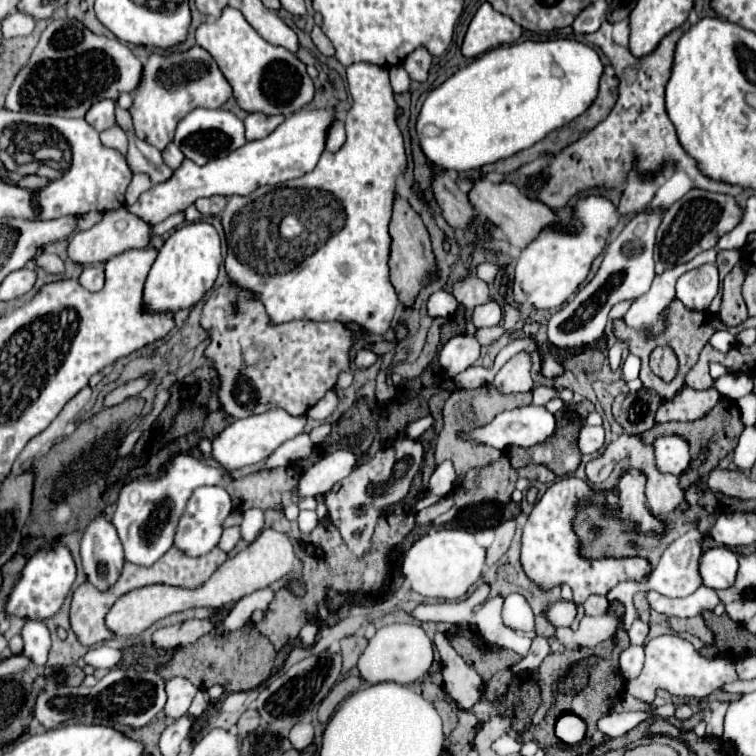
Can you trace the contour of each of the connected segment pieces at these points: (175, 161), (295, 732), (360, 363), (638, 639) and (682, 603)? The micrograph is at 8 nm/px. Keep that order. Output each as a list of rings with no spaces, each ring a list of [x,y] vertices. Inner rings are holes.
[[[171,142],[165,150],[163,150],[163,162],[169,166],[169,168],[179,168],[181,166],[181,162],[185,160],[185,156],[183,156],[183,152]]]
[[[299,721],[289,732],[289,742],[295,750],[305,750],[313,742],[313,725],[311,722]]]
[[[357,350],[353,362],[357,368],[369,368],[373,362],[377,362],[377,356],[371,350]]]
[[[639,618],[633,622],[631,630],[629,630],[629,638],[631,638],[631,644],[643,644],[645,638],[647,638],[647,632],[649,628],[645,626],[645,622],[641,622]]]
[[[701,586],[697,592],[685,598],[667,598],[667,596],[657,596],[655,592],[647,592],[647,600],[653,610],[665,616],[679,616],[679,618],[701,616],[705,610],[715,610],[715,606],[721,602],[717,592],[705,586]]]

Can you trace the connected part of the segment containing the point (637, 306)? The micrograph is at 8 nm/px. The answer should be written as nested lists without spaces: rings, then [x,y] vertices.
[[[707,250],[697,254],[691,262],[681,264],[677,268],[665,270],[663,274],[655,276],[651,290],[647,296],[641,296],[637,300],[633,300],[633,304],[629,306],[629,310],[623,316],[623,322],[629,328],[655,328],[661,330],[663,328],[663,310],[669,306],[669,302],[675,298],[675,282],[681,274],[705,264],[705,262],[715,262],[715,250]]]

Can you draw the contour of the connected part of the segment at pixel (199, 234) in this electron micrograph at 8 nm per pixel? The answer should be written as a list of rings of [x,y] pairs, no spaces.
[[[193,222],[173,232],[157,254],[143,288],[145,312],[175,314],[195,306],[213,288],[221,266],[221,238],[209,222]]]

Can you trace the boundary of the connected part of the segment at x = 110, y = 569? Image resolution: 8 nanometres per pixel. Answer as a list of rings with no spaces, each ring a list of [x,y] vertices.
[[[99,514],[85,530],[81,540],[81,558],[87,580],[99,590],[113,586],[123,568],[123,548],[105,514]]]

